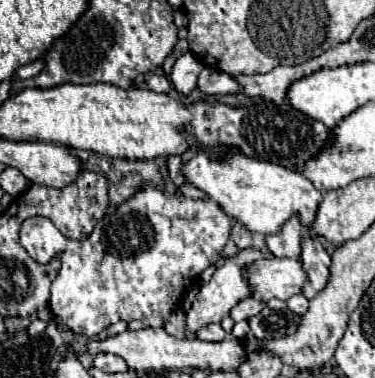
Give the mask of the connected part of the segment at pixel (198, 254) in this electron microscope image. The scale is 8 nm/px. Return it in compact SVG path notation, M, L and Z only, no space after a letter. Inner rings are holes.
M145 185L145 187L143 187L139 193L135 193L129 201L125 201L125 203L119 205L117 209L109 211L109 215L105 215L105 217L97 223L95 231L93 231L85 241L77 241L77 243L75 243L75 241L71 241L71 239L65 239L65 237L55 229L55 225L53 225L49 219L45 219L45 217L31 217L31 219L27 219L27 221L21 225L21 245L23 245L25 251L27 251L35 261L39 261L39 263L49 263L57 253L61 253L61 263L63 263L63 265L61 265L61 271L59 271L57 279L55 279L53 285L51 285L51 301L49 301L51 313L53 313L53 317L55 317L59 323L65 325L67 303L71 303L75 297L89 295L89 297L93 297L93 299L97 297L97 307L101 307L101 319L105 317L105 325L117 323L119 319L123 319L123 321L141 319L141 321L145 323L145 327L163 327L163 323L167 321L167 317L171 315L171 311L177 307L177 303L179 303L183 291L189 287L193 275L201 275L201 273L207 269L209 263L215 263L215 261L221 257L221 251L223 251L223 247L225 247L227 239L229 239L229 233L231 233L231 219L227 217L227 213L225 213L215 201L211 201L211 199L207 199L207 201L193 201L193 199L183 197L181 193L167 193L167 191L157 189L157 187L153 187L153 185Z

